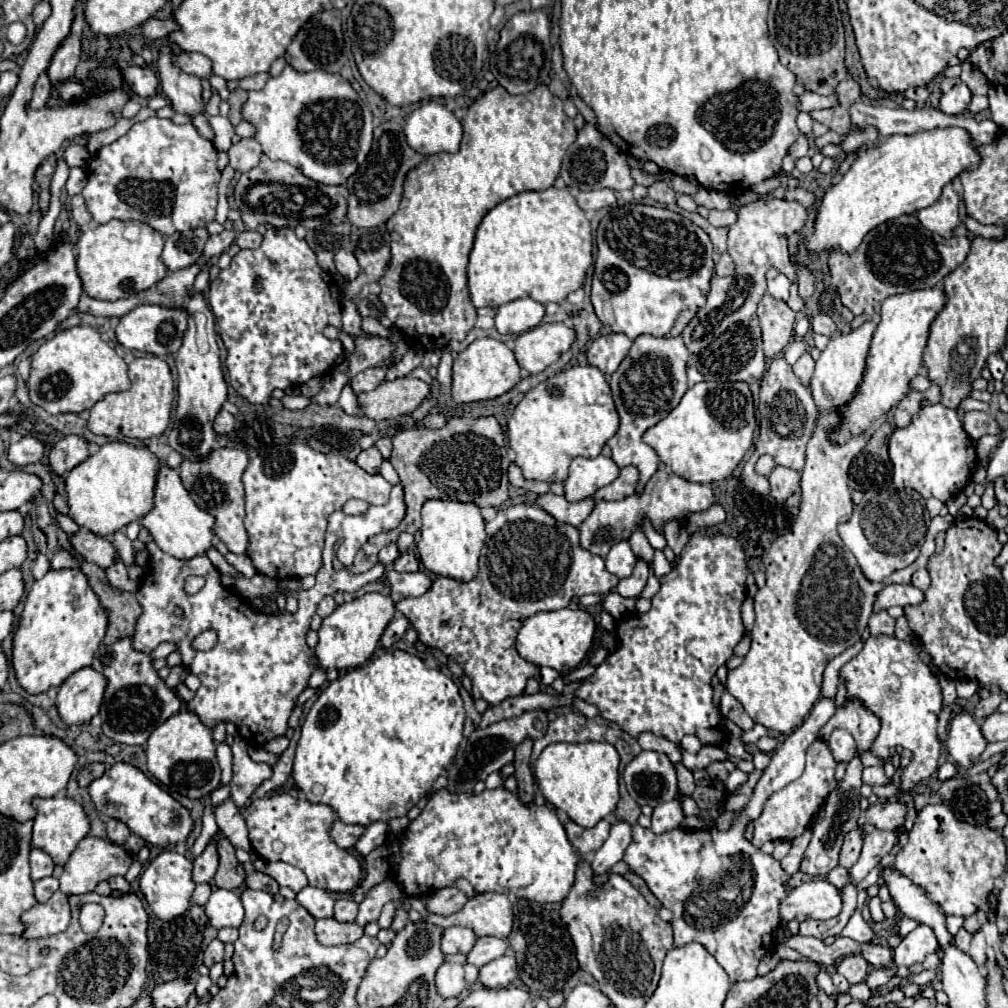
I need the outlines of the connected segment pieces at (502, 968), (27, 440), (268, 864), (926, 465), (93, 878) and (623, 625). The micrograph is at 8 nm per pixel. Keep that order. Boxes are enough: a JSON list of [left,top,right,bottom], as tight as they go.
[[479,955,517,989],[7,437,43,467],[251,851,307,893],[889,403,977,501],[59,837,133,895],[575,533,749,745]]

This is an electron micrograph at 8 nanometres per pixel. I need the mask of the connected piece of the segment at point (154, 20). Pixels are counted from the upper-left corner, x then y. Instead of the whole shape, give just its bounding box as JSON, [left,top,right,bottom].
[141,17,173,39]

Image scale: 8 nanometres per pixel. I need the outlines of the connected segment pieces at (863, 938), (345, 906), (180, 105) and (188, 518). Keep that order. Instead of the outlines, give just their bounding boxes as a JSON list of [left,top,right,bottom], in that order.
[[841,909,875,943],[333,897,359,921],[159,47,215,143],[141,465,213,559]]

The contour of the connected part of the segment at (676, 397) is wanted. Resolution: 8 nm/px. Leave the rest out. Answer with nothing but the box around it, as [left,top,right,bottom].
[609,335,689,495]

